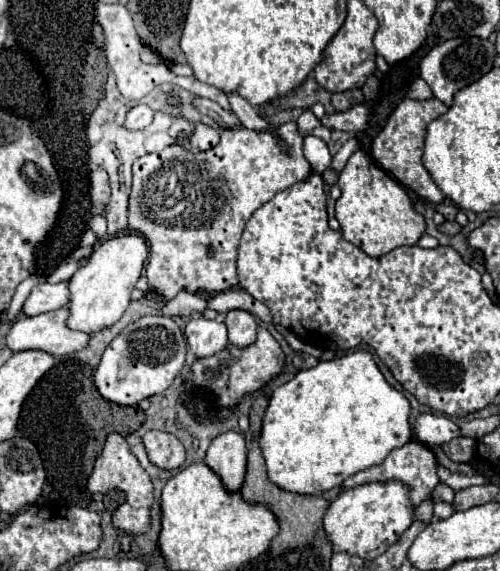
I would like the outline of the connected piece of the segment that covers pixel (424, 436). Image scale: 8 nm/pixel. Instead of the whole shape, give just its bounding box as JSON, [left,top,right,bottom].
[415,414,461,446]

